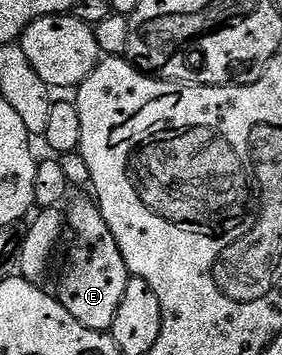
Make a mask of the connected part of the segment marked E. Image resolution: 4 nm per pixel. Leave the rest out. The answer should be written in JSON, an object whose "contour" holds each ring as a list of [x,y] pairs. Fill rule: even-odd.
{"contour":[[[89,201],[78,202],[70,211],[65,211],[70,255],[66,258],[62,279],[58,282],[56,297],[59,304],[68,308],[68,312],[72,312],[72,316],[84,324],[84,328],[106,332],[114,322],[116,308],[120,308],[120,300],[124,300],[124,288],[128,288],[128,280],[132,275],[124,264],[124,256],[120,256],[112,228],[104,224],[104,216],[98,210],[97,201]]]}

